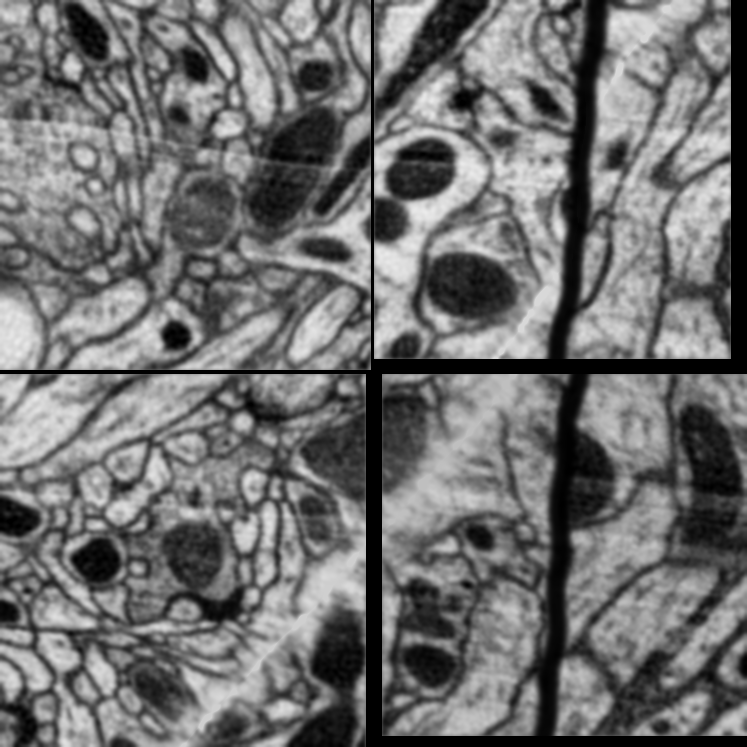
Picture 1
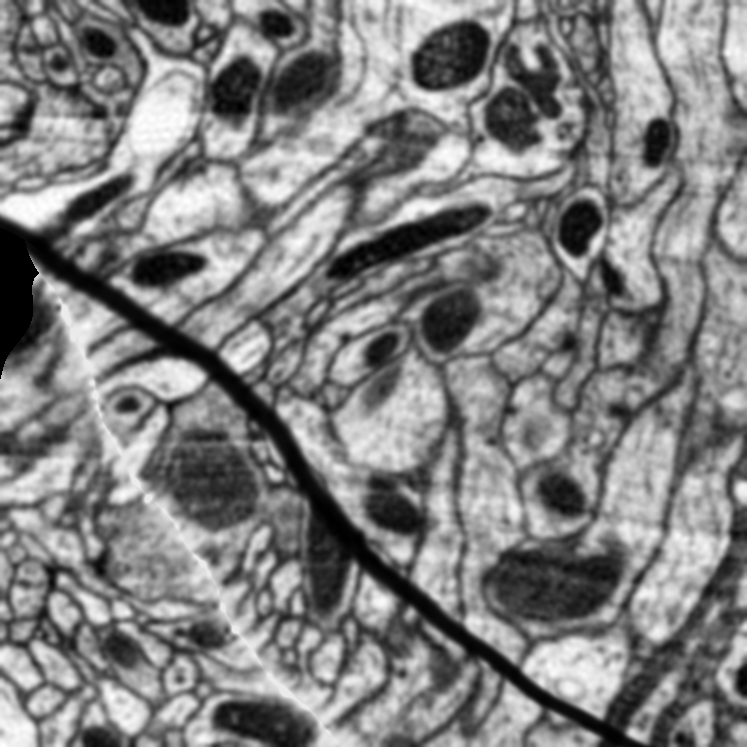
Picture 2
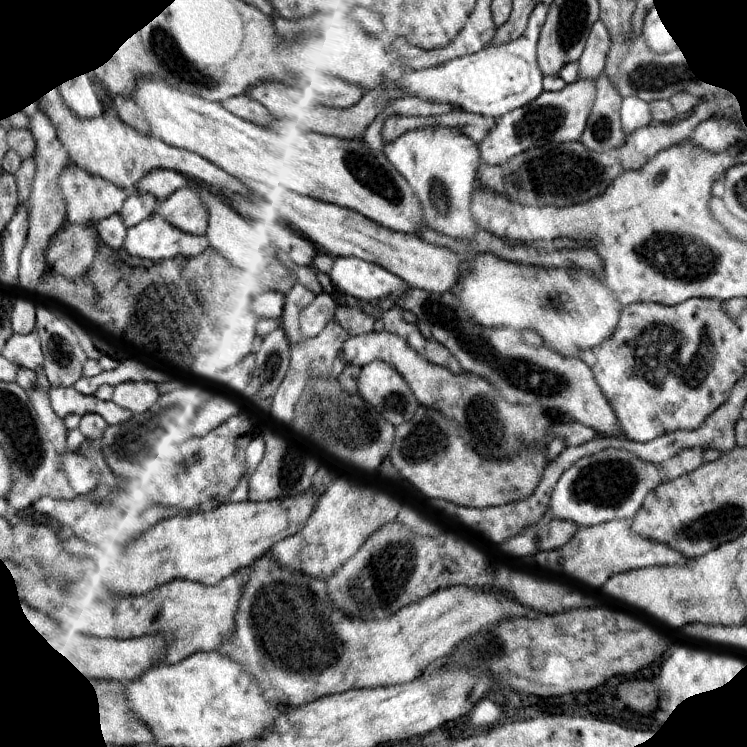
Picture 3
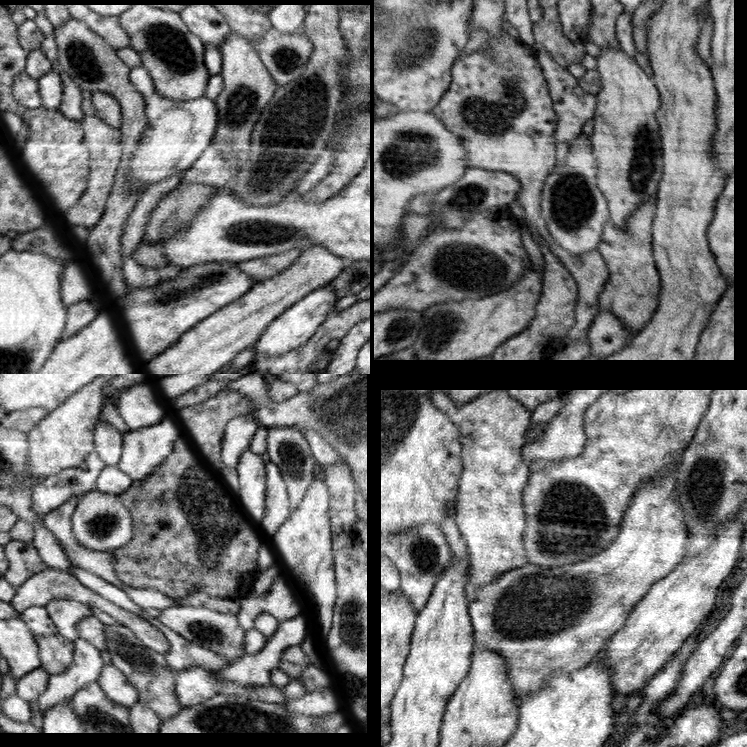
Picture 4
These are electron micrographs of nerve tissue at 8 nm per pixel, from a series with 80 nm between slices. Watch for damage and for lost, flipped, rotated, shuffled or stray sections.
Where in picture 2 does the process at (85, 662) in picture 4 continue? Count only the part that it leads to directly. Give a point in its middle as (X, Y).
(56, 731)

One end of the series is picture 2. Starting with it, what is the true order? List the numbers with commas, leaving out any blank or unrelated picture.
2, 3, 4, 1

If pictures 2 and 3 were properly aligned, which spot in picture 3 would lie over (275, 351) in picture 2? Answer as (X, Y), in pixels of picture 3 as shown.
(362, 303)

